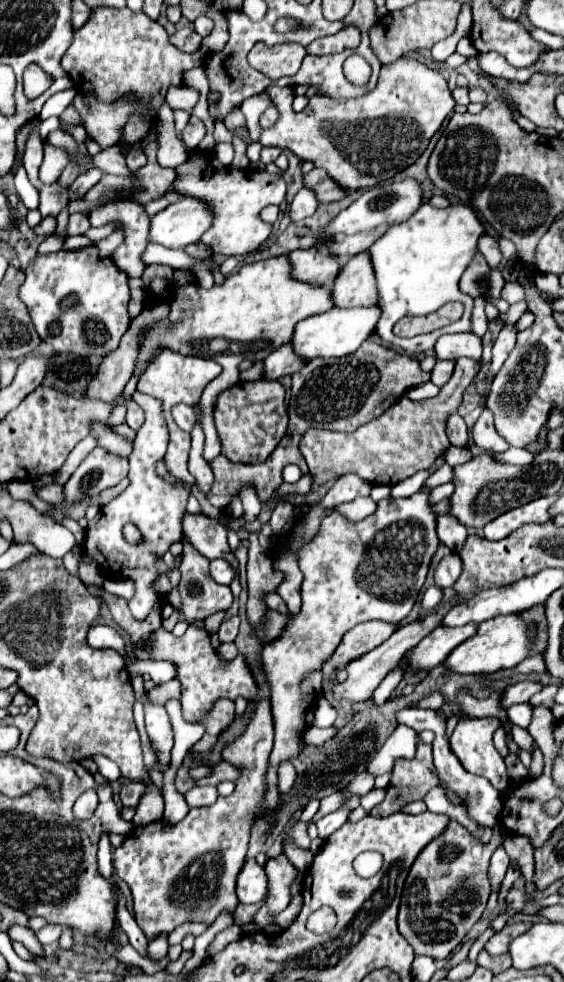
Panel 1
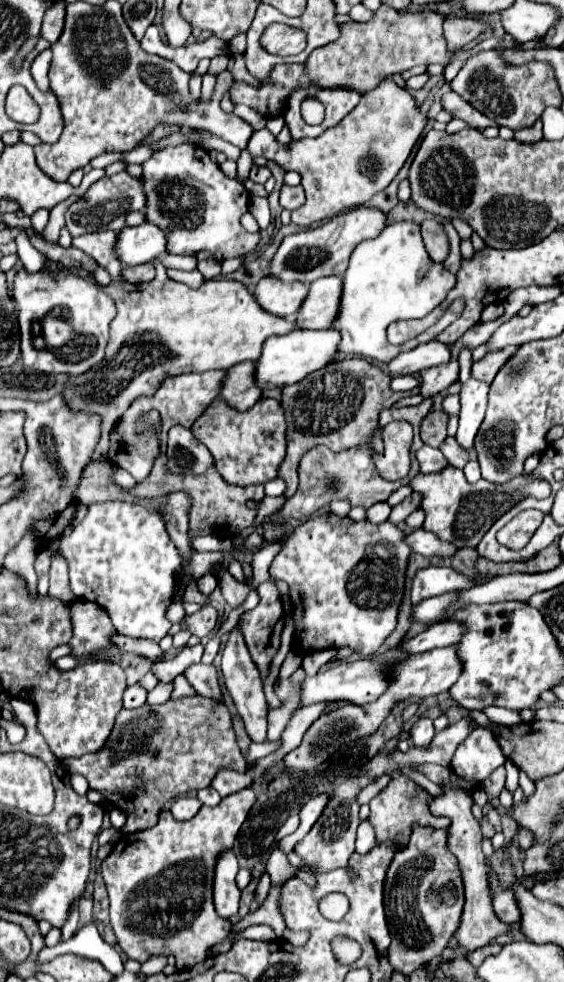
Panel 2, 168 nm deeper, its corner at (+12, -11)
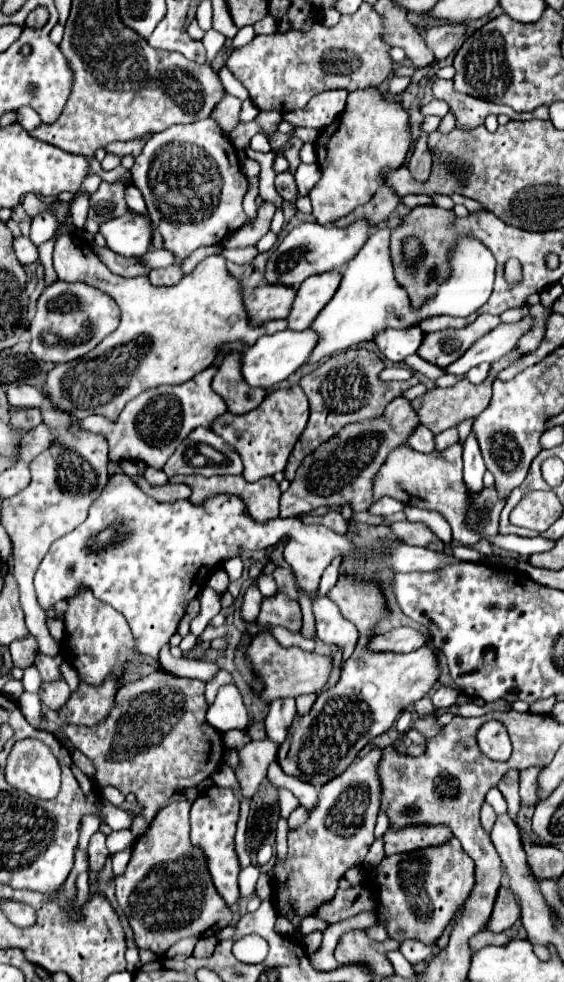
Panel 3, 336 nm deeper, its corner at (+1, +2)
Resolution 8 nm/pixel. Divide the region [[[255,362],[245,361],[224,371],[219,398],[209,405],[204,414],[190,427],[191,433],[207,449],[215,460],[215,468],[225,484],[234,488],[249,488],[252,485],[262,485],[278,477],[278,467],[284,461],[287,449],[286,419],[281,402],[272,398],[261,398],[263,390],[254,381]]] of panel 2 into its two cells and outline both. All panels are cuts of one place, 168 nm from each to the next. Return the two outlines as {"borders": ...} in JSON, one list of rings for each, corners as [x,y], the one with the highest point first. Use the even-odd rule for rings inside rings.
{"borders":[[[[245,361],[234,365],[224,371],[222,385],[219,390],[219,400],[223,400],[227,408],[235,409],[235,411],[245,412],[253,409],[254,404],[261,399],[263,390],[258,388],[254,381],[255,362]]],[[[216,398],[213,404],[209,405],[209,408],[189,429],[194,437],[207,447],[214,456],[215,468],[225,484],[234,486],[234,488],[249,488],[252,485],[264,486],[264,483],[278,477],[278,467],[280,467],[280,463],[284,461],[284,456],[286,456],[286,426],[284,408],[281,407],[281,402],[274,398],[261,398],[257,401],[257,404],[254,404],[253,409],[248,409],[245,412],[227,408],[223,400]]]]}

